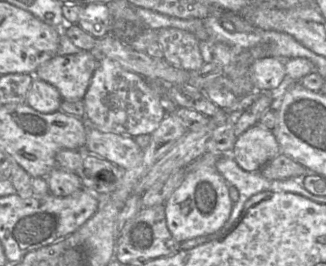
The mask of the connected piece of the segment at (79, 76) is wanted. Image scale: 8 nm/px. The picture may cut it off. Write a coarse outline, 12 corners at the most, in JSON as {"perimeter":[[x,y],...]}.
{"perimeter":[[87,50],[56,55],[34,76],[62,100],[83,100],[99,58]]}

